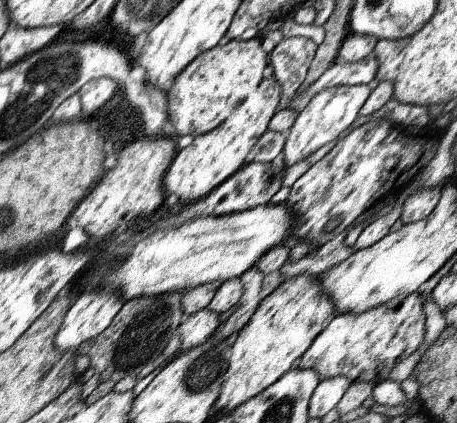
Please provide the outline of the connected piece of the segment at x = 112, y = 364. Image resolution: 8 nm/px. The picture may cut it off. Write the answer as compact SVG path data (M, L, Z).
M165 292L158 296L139 296L127 300L114 317L110 326L101 332L95 339L87 340L77 349L77 355L84 355L90 358L90 366L100 374L98 376L98 386L84 401L91 405L104 394L110 392L114 386L124 376L138 376L141 366L154 364L170 338L177 332L177 328L184 321L184 314L181 300L181 292Z

